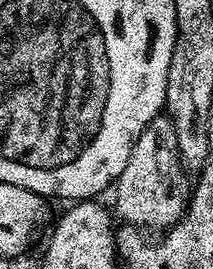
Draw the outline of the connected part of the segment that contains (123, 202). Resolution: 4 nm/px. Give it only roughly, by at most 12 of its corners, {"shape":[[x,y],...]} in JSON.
{"shape":[[168,115],[139,134],[116,215],[145,230],[184,216],[191,180]]}

